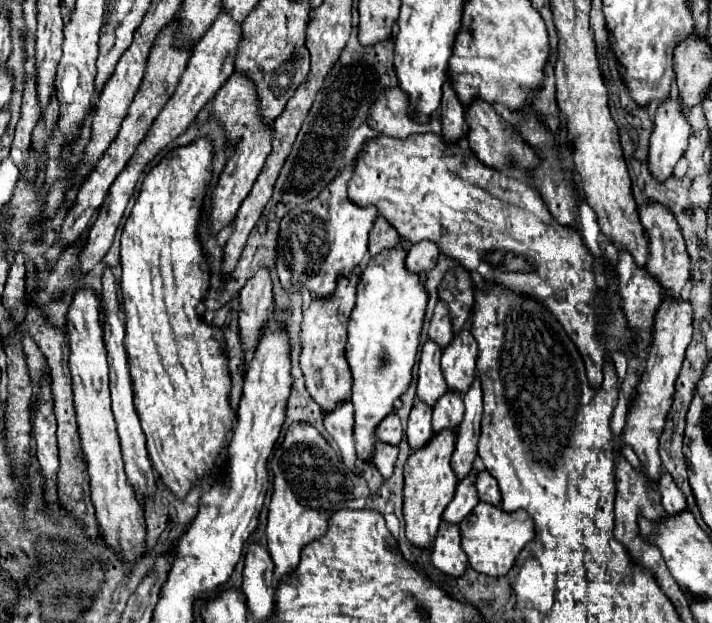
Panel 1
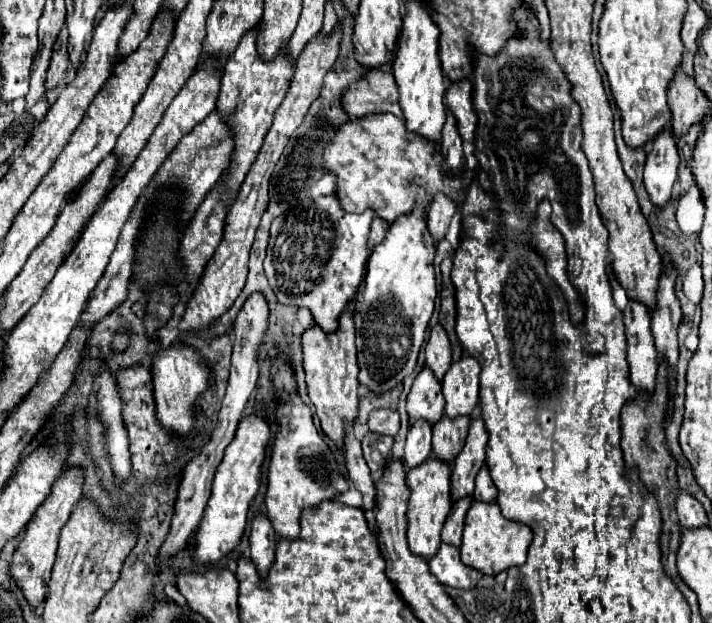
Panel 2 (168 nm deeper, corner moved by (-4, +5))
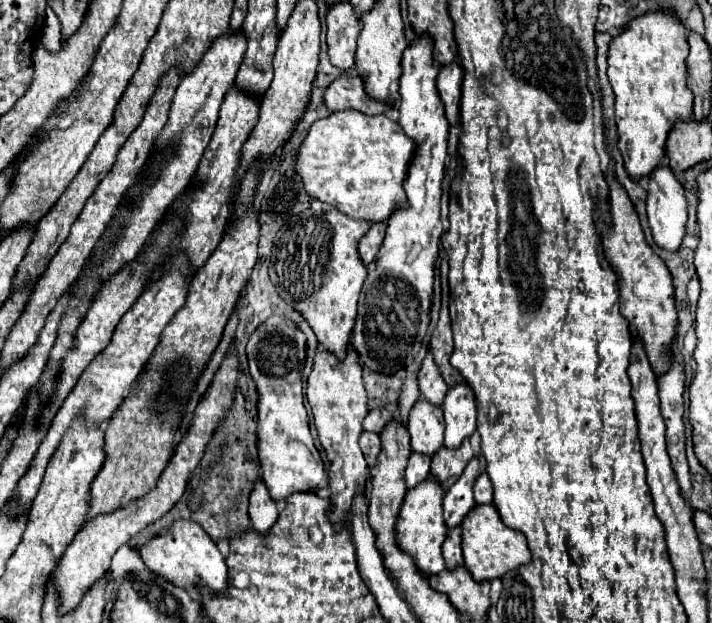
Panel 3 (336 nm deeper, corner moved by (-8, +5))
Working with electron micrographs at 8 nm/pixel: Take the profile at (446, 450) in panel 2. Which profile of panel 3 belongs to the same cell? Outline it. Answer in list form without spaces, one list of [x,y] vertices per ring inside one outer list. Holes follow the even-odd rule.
[[[468,439],[462,441],[462,445],[458,449],[448,449],[442,447],[432,455],[432,475],[438,477],[438,481],[442,483],[444,489],[450,489],[456,479],[462,475],[464,467],[468,465],[468,461],[474,457],[474,451],[468,443]]]

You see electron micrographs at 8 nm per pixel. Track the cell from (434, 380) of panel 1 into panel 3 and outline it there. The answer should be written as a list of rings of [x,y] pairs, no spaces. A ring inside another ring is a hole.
[[[420,399],[410,411],[408,433],[412,439],[412,451],[434,455],[444,441],[444,413],[438,405]]]

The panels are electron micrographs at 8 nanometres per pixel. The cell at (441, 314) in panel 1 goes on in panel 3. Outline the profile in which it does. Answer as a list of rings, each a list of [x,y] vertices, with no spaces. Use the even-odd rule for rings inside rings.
[[[428,351],[426,359],[422,363],[422,369],[418,373],[418,381],[420,381],[420,393],[422,393],[422,397],[428,399],[428,401],[432,401],[434,405],[442,405],[444,395],[448,391],[448,385],[446,385],[444,377],[438,371],[438,365],[434,361],[432,351]]]

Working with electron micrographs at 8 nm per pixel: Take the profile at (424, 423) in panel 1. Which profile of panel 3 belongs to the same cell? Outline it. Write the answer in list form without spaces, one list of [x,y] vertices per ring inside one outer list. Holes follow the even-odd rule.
[[[412,453],[408,467],[406,467],[406,485],[408,489],[418,485],[420,481],[424,481],[424,477],[428,477],[430,473],[430,457],[424,453]]]

